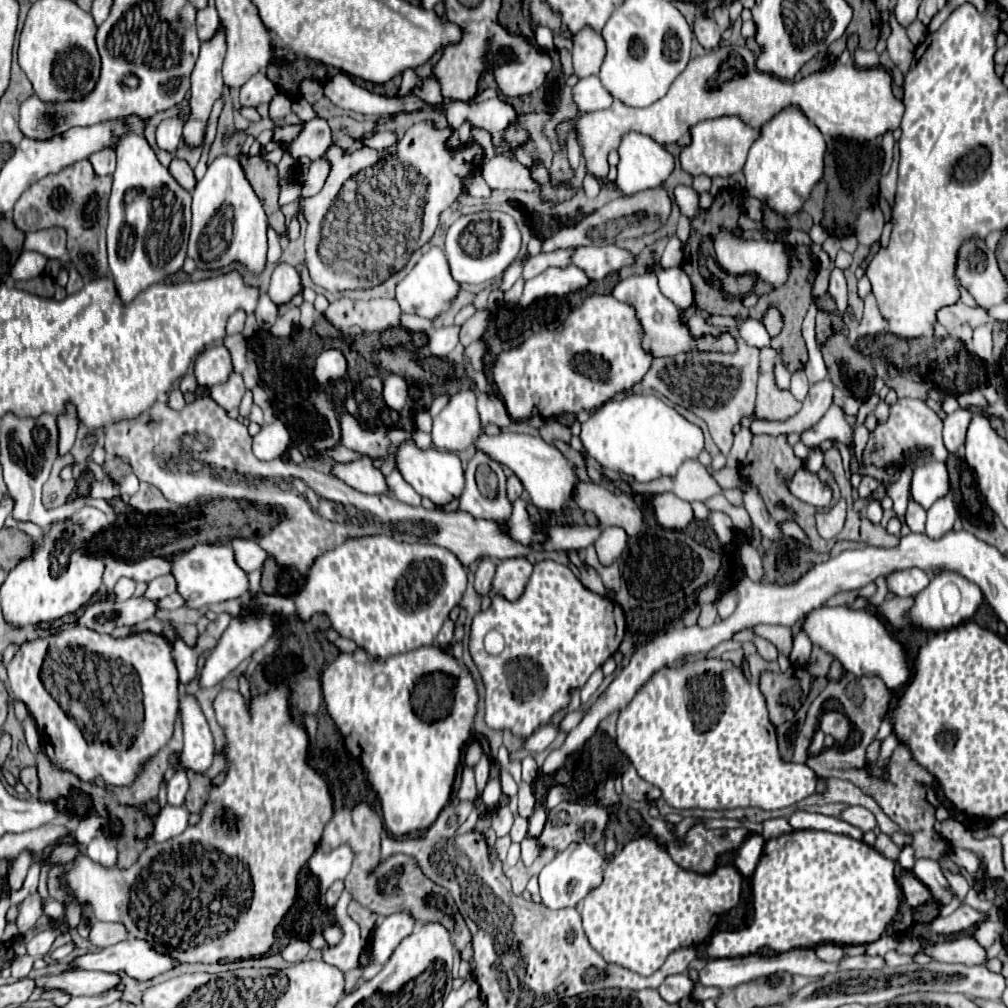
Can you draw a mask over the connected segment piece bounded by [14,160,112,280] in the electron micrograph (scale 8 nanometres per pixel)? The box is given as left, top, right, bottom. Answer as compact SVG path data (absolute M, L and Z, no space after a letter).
M82 160L32 184L14 206L14 224L24 232L34 232L50 226L66 228L72 266L82 274L84 280L100 278L108 272L106 224L110 190L112 176L98 176L90 162Z

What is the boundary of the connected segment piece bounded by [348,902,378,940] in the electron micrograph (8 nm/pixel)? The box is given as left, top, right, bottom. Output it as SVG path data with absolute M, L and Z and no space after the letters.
M352 902L352 904L348 906L348 914L350 914L350 918L360 926L362 938L368 940L370 934L372 934L372 930L374 930L374 926L376 926L378 916L374 916L374 912L370 912L368 908L362 908L358 902Z

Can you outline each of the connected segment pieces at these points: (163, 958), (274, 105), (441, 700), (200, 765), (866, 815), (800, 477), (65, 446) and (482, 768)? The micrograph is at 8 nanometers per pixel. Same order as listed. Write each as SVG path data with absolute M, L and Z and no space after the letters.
M128 938L98 952L84 954L76 958L72 966L80 970L128 974L134 980L146 982L168 970L174 970L176 966L180 966L180 962L162 952L154 952L154 948L150 948L150 944L146 944L144 940Z
M280 93L276 94L271 100L269 116L272 120L283 120L291 111L291 102L280 100Z
M438 644L424 646L386 660L374 660L362 650L340 654L321 677L326 710L342 734L346 750L366 768L368 782L382 804L384 826L394 836L424 830L434 824L440 810L450 802L462 746L474 732L478 690L468 668Z
M180 696L180 712L184 724L180 764L186 770L204 774L214 762L214 740L200 706L192 696Z
M850 806L850 808L846 808L846 810L840 814L840 820L848 822L848 824L852 824L852 826L864 830L864 832L876 828L876 820L874 820L872 812L866 810L866 808L862 808L862 806Z
M800 468L794 472L794 476L786 482L788 490L800 498L802 502L808 502L816 508L828 508L832 500L832 490L826 482L818 478L818 474L810 472L808 468Z
M70 408L70 412L64 412L56 420L58 420L58 436L60 436L58 438L58 456L64 456L72 450L80 424L78 420L74 420L74 408Z
M482 756L480 762L474 766L476 786L486 786L486 782L488 782L488 772L490 772L490 762L488 762L486 756Z

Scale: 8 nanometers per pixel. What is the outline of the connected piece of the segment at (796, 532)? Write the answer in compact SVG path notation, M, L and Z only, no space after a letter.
M784 522L784 524L780 524L780 528L782 528L784 534L788 534L788 536L794 538L794 540L798 540L800 544L806 544L806 548L810 548L810 540L808 540L806 534L798 528L798 524L794 524L794 522Z

